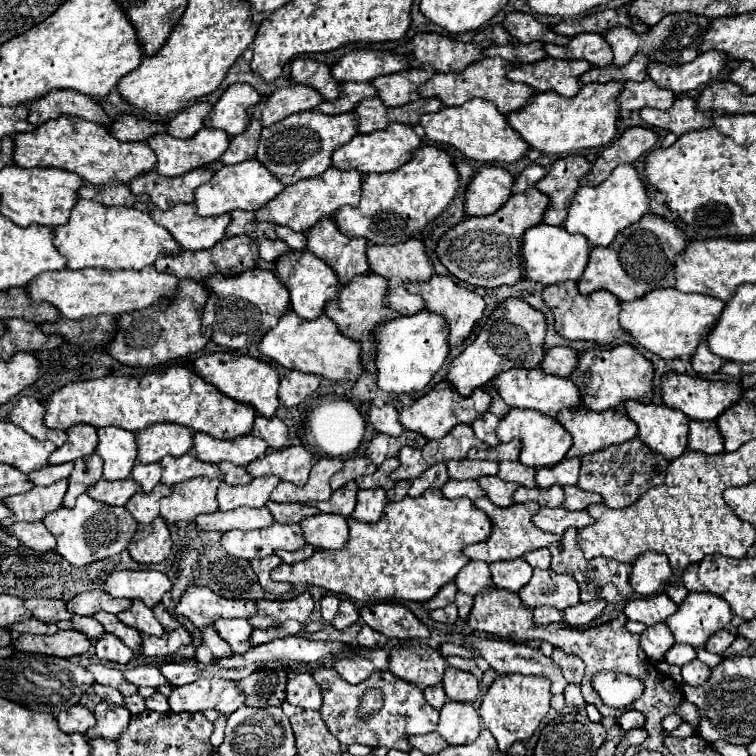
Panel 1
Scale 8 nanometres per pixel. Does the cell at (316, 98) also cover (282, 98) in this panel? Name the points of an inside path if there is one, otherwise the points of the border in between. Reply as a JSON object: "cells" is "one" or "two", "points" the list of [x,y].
{"cells":"one","points":[[315,97]]}

